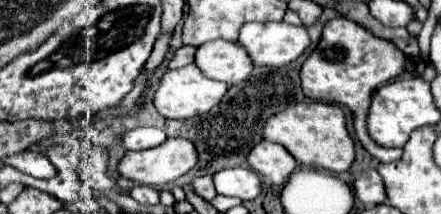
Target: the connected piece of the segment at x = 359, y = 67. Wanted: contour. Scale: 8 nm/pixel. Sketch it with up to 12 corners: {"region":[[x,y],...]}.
{"region":[[348,17],[324,25],[302,65],[306,97],[346,105],[380,163],[402,148],[366,129],[370,95],[406,55]]}

